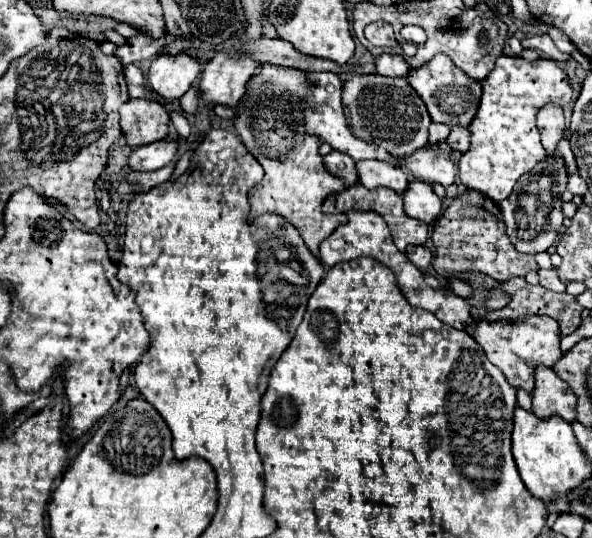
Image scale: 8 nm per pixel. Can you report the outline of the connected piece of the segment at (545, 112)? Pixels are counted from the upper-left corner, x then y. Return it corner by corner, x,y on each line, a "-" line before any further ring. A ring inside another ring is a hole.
544,106
538,112
538,130
542,134
542,146
550,156
558,156
558,142
564,138
566,120
560,106

